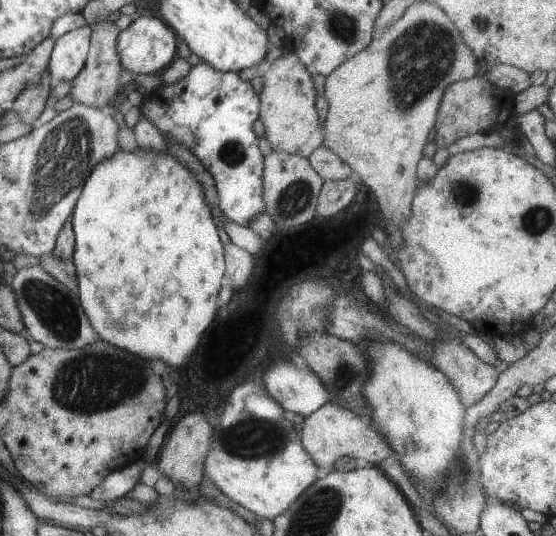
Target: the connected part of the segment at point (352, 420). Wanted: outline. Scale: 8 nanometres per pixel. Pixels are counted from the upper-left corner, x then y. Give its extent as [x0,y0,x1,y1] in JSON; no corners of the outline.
[301,400,395,467]

